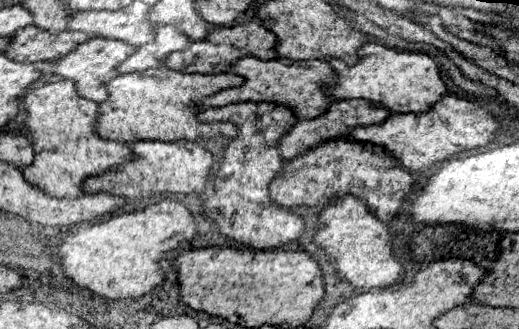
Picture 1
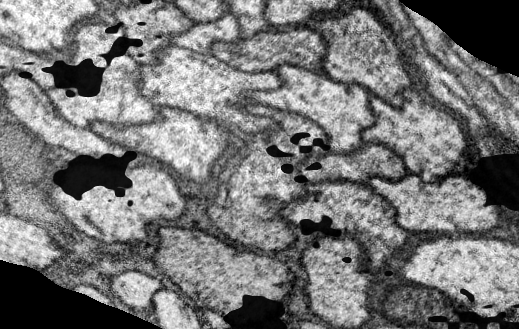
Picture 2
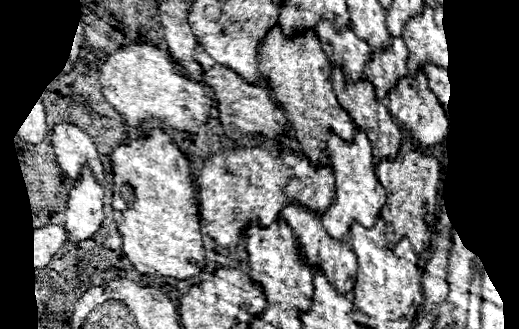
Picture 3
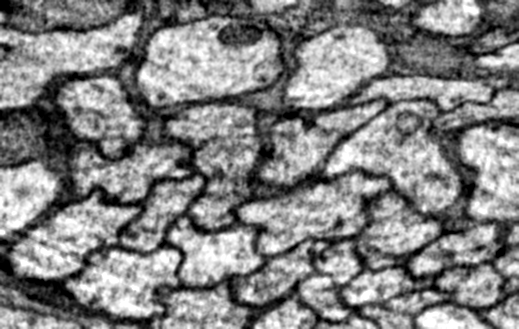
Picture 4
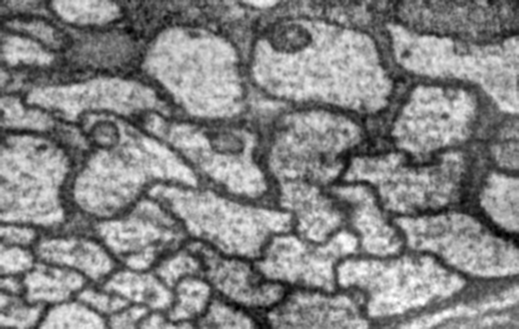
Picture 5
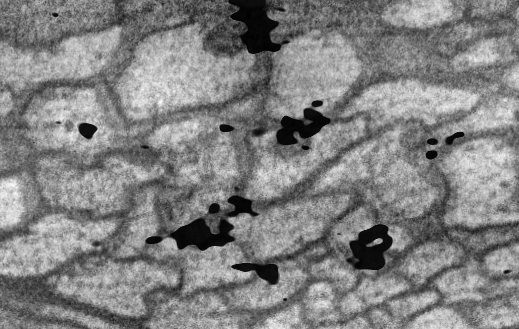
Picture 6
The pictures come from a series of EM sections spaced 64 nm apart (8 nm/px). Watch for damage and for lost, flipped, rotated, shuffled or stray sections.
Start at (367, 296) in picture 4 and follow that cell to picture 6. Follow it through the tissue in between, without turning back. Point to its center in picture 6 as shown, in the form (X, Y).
(372, 292)

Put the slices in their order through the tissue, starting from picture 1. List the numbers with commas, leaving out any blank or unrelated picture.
1, 2, 3, 4, 5, 6

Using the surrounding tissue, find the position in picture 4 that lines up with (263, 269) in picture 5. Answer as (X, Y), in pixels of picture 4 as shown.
(245, 267)

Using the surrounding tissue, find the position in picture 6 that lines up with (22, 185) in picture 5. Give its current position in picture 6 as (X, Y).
(496, 185)

